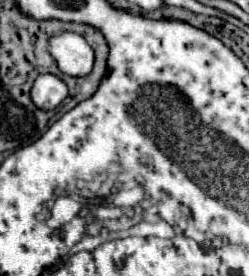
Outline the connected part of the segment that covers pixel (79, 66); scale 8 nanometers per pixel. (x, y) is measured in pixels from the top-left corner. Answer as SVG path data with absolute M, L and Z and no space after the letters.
M64 33L50 39L50 53L60 71L70 77L86 77L94 67L92 47L76 33Z

